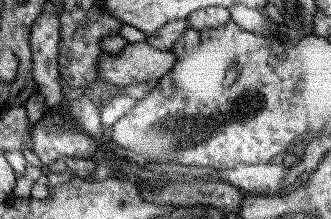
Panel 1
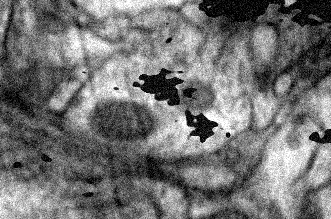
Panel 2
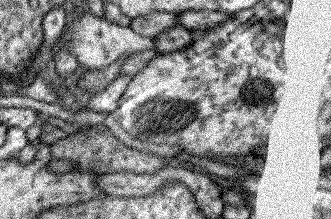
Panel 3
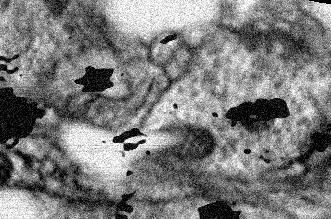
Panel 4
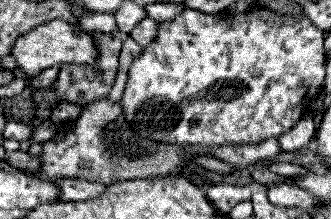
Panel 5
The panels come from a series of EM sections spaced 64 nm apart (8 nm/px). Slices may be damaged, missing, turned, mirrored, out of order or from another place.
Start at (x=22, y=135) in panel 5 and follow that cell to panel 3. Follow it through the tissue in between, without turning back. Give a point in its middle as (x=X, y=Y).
(x=51, y=134)

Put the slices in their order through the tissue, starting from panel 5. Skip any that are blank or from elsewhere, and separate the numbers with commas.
5, 4, 3, 2, 1

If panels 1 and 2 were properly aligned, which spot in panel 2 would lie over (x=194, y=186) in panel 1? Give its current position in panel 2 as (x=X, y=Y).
(x=135, y=183)

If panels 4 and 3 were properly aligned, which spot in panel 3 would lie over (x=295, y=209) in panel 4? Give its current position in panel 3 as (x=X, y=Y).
(x=326, y=205)

